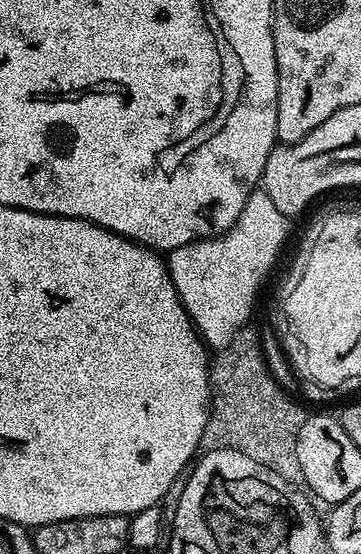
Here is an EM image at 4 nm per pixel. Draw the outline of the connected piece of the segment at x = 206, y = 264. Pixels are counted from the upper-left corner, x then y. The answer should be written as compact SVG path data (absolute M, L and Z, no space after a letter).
M254 191L246 199L246 207L242 207L242 215L238 215L234 227L230 227L227 233L183 245L167 254L168 274L180 295L180 302L184 304L185 311L192 319L192 324L196 325L200 321L216 321L216 325L208 329L206 345L224 345L224 341L232 337L236 325L240 325L244 317L254 317L256 292L259 291L260 284L267 279L268 272L271 271L272 264L275 263L276 256L279 255L280 248L288 237L288 225L290 225L289 218L284 217L282 211L274 207L274 203L270 203L270 195L262 191Z

